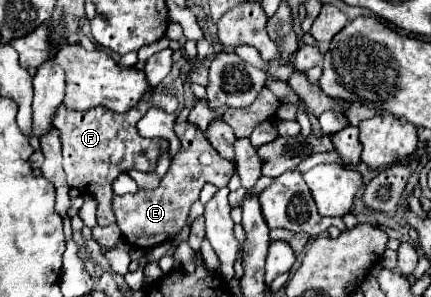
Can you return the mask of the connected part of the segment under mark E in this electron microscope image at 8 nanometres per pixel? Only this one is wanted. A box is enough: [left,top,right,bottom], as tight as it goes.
[112,121,234,249]

